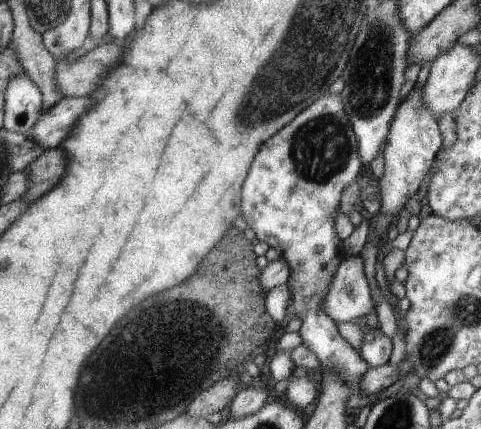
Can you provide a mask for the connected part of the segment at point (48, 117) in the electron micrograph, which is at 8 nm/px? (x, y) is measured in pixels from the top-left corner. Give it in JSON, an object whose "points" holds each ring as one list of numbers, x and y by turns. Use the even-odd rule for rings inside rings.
{"points":[[61,97,51,108,44,109,39,114,39,118,28,131,30,134,23,136,28,136,29,140,33,140,35,144,39,144,44,149,59,147,62,140,65,140,68,133,71,132,71,128,75,126,75,120,83,115,83,112,87,112,87,108,91,108,91,98]]}

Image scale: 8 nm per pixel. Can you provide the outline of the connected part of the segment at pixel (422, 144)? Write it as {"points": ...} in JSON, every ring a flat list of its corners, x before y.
{"points":[[413,86,406,96,399,100,386,134,386,146,382,151,383,176,377,179,377,186,382,192,381,206,379,212,368,219,369,232,371,231,378,241,381,234,387,232,387,228,404,208,405,202,417,192,425,178,423,169,429,168,441,146,441,133,437,121,425,108,421,96,423,96,423,86]]}

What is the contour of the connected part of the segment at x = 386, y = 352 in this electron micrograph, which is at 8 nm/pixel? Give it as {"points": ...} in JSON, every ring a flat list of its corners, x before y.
{"points":[[358,321,361,334,361,348,359,354,362,359,370,366,376,367,388,362,392,351,392,342,387,336,383,335,379,329,366,328,363,321]]}

